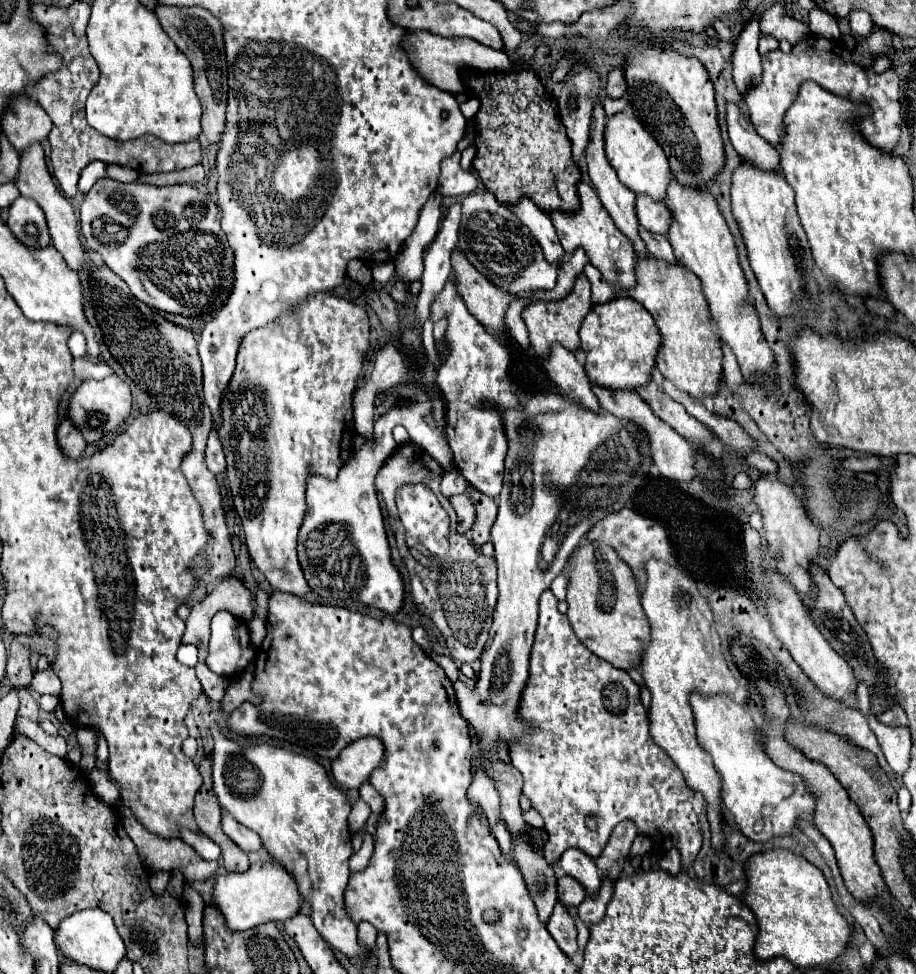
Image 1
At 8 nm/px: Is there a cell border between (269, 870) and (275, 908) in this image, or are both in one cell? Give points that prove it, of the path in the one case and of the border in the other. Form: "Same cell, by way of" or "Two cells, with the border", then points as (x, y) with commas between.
Same cell, by way of (275, 887)

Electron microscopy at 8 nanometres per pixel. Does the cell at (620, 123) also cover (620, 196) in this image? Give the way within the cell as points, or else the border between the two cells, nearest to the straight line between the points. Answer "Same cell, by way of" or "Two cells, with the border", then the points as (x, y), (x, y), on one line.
Two cells, with the border (608, 117), (604, 133), (604, 151), (606, 152), (608, 163), (616, 170), (619, 180), (631, 192), (634, 192), (636, 196)

